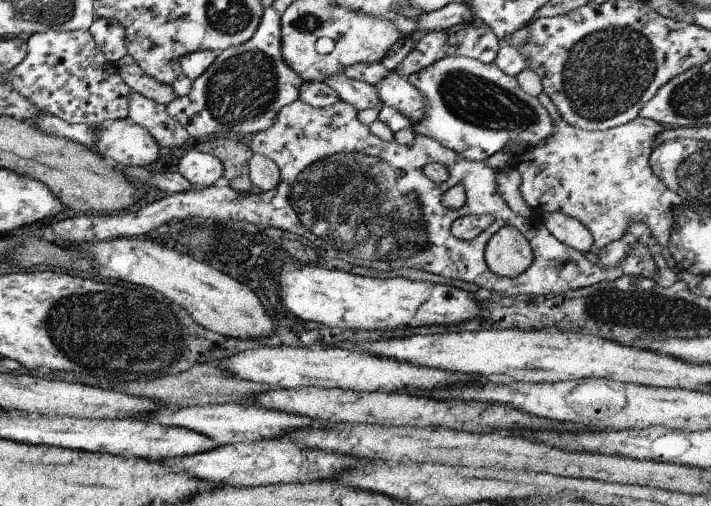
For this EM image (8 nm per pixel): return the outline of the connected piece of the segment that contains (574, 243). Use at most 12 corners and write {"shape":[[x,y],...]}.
{"shape":[[559,211],[540,223],[560,243],[590,255],[592,236],[582,222]]}

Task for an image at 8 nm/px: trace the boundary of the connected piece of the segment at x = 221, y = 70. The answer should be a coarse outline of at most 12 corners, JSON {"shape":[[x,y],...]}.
{"shape":[[269,7],[165,106],[190,137],[248,140],[299,100]]}

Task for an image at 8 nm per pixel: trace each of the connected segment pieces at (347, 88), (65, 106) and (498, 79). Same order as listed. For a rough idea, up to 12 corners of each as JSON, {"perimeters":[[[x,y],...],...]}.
{"perimeters":[[[344,72],[323,83],[340,100],[364,111],[382,108],[374,86]],[[88,31],[31,35],[9,84],[66,123],[129,117]],[[462,56],[410,74],[414,134],[465,160],[550,137],[538,98]]]}

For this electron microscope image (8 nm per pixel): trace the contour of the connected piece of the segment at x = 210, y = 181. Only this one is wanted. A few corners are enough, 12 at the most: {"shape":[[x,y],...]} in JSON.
{"shape":[[190,150],[178,173],[194,188],[210,187],[223,176],[223,163]]}

